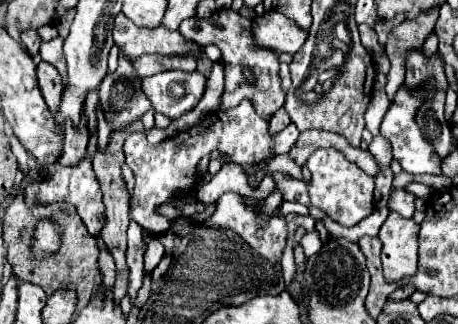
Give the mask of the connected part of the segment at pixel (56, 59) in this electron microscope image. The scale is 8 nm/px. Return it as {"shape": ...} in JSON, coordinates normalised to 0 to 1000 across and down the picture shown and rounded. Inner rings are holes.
{"shape":[[[116,117],[116,123],[107,123],[107,130],[94,130],[90,136],[90,179],[98,185],[98,191],[107,191],[107,198],[116,198],[124,216],[129,216],[129,228],[133,228],[133,241],[138,241],[138,259],[146,265],[146,198],[142,198],[142,179],[138,179],[138,117]]]}

